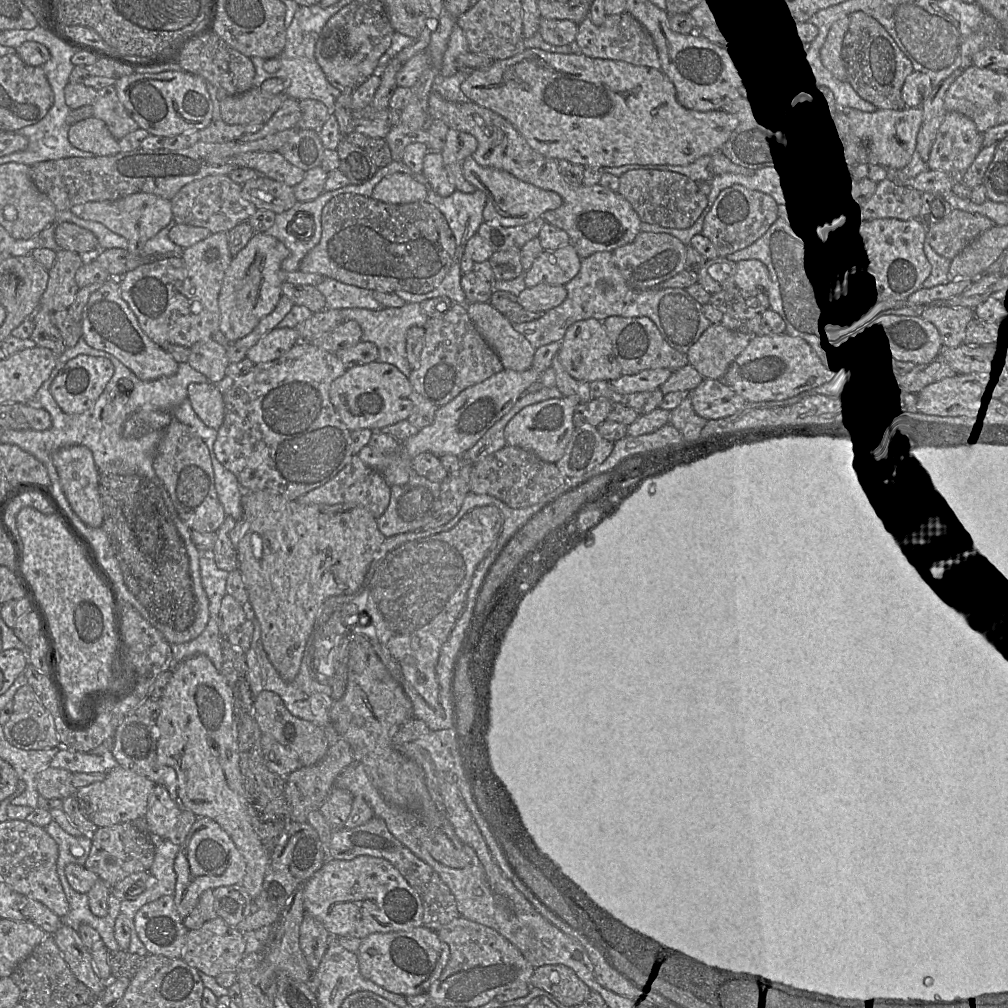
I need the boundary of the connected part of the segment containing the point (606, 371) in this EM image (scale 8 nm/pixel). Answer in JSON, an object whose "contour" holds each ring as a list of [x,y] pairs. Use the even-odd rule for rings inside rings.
{"contour":[[[594,318],[577,321],[567,329],[560,342],[558,357],[564,369],[578,380],[612,381],[622,376],[621,366],[614,355],[606,329],[601,321]]]}

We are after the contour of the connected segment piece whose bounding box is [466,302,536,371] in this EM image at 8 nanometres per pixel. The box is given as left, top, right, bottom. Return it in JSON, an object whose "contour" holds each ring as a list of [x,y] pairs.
{"contour":[[[490,302],[466,305],[476,329],[497,353],[505,369],[524,371],[531,367],[536,349],[513,329],[505,315]]]}

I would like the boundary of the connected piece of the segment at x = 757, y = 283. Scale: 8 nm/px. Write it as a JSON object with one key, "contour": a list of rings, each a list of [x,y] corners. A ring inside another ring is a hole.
{"contour":[[[742,260],[737,263],[735,287],[748,293],[748,296],[759,296],[767,292],[770,285],[768,268],[759,260]]]}

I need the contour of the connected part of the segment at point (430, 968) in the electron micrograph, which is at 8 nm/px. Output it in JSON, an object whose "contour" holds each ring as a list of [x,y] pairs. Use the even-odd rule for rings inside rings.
{"contour":[[[422,925],[410,931],[370,934],[362,939],[356,954],[364,978],[392,993],[409,996],[428,991],[445,968],[450,950],[437,932]]]}

